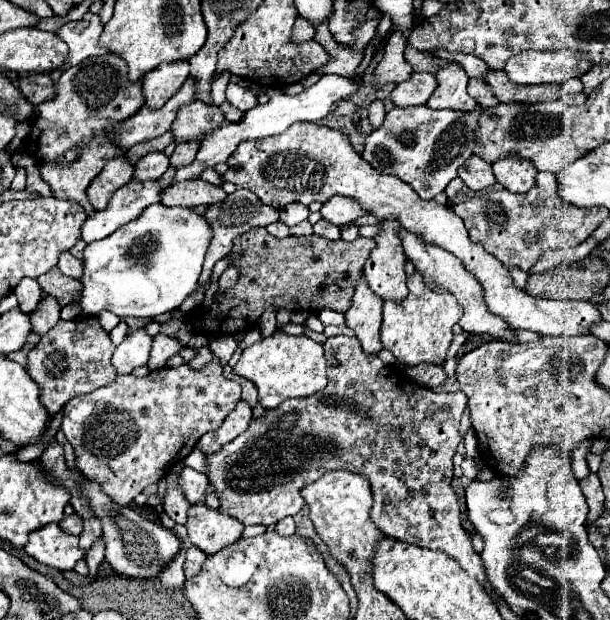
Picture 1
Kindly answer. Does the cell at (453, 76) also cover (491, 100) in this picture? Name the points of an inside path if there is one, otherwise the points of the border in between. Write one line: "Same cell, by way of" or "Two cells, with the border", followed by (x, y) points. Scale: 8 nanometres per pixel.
Two cells, with the border (469, 79), (467, 87), (468, 94), (472, 96), (472, 98), (474, 98), (476, 102), (478, 102), (479, 107)

